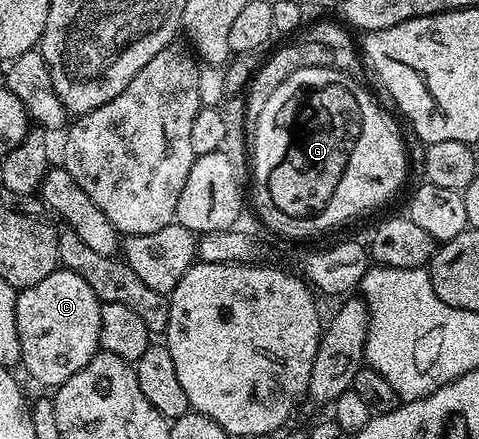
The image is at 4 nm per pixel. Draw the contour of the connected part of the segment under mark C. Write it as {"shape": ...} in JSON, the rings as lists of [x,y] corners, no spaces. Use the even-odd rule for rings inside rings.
{"shape":[[[58,268],[50,273],[41,283],[33,283],[33,287],[18,290],[17,299],[17,329],[21,339],[23,352],[22,368],[27,368],[27,373],[35,381],[43,385],[58,387],[66,383],[81,367],[85,367],[100,352],[99,336],[101,335],[101,302],[99,296],[73,271]]]}

